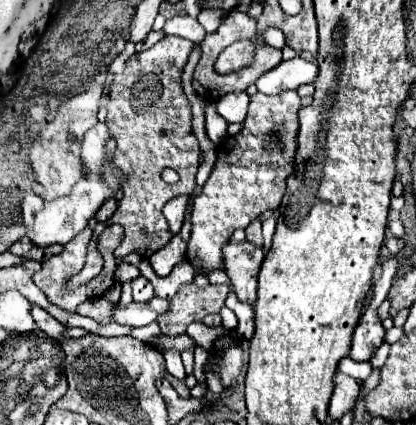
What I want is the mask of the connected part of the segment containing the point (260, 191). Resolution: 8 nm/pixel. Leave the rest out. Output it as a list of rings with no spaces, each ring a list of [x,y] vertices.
[[[296,90],[282,92],[278,96],[266,96],[256,92],[250,98],[248,116],[244,120],[244,128],[236,136],[228,136],[218,144],[218,160],[208,182],[202,188],[202,194],[194,200],[192,206],[192,236],[188,242],[186,260],[194,266],[194,276],[208,276],[214,270],[224,270],[222,262],[222,248],[228,244],[230,236],[238,228],[246,228],[254,218],[268,210],[278,210],[282,196],[286,194],[286,178],[294,174],[294,156],[298,150],[298,110],[300,110],[300,96]]]

